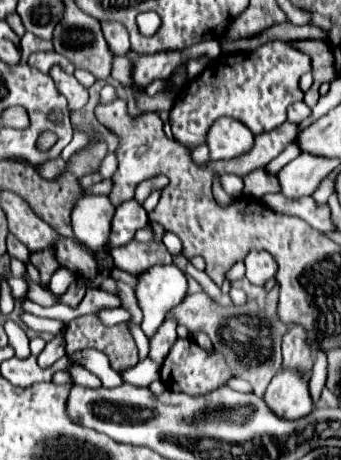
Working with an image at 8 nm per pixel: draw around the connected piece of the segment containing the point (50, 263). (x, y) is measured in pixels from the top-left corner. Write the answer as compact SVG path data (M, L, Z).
M51 247L45 249L45 251L31 253L31 255L29 255L29 261L39 269L39 275L41 275L41 287L47 287L51 275L61 267L61 265L57 263L57 257L55 257L55 253L53 253Z

